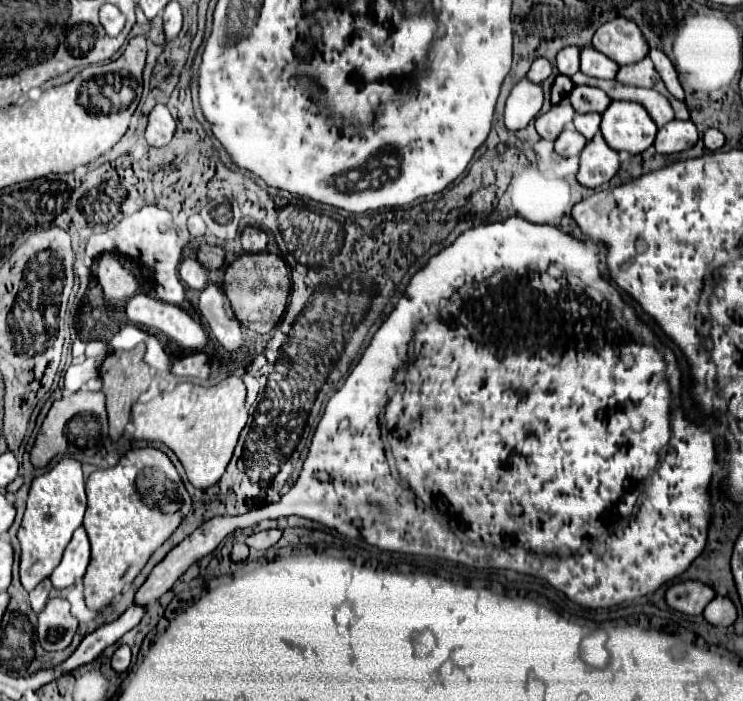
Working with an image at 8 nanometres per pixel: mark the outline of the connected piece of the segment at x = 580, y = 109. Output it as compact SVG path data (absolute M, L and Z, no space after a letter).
M575 87L571 91L569 99L571 99L571 105L577 113L591 113L591 111L603 113L611 103L607 93L603 93L597 87Z

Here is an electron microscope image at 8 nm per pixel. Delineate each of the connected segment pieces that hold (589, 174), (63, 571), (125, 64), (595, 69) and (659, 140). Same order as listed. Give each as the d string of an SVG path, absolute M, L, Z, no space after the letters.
M597 133L581 151L577 181L583 187L599 187L607 183L619 169L617 151L609 149L603 135Z
M79 527L73 533L73 539L65 549L61 563L51 573L53 587L55 589L65 589L69 585L73 585L77 579L81 579L85 575L89 559L91 559L91 553L89 553L87 531L85 531L85 527Z
M133 37L127 43L123 55L105 65L105 73L111 73L111 69L127 69L137 81L141 81L141 73L145 67L145 55L147 55L145 37Z
M593 47L581 49L581 73L597 79L615 79L617 71L619 65L603 53L597 53Z
M669 121L665 127L659 129L655 137L655 149L661 155L679 153L685 149L691 149L697 143L697 127L691 121Z

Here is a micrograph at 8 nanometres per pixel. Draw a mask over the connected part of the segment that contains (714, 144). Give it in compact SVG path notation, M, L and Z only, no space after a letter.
M709 129L709 131L705 131L705 135L703 135L703 143L705 143L705 147L707 147L709 151L717 151L717 149L723 147L725 137L723 137L723 133L717 131L717 129Z

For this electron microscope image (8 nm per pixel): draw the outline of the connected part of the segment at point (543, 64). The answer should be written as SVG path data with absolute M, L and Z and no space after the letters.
M535 59L527 73L527 79L533 83L543 83L549 75L551 75L551 63L547 59Z

